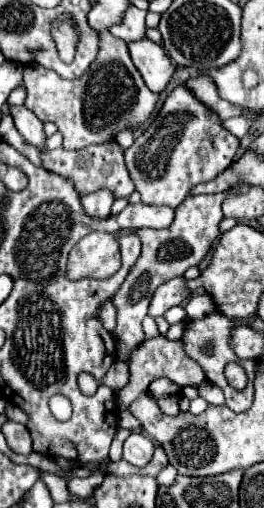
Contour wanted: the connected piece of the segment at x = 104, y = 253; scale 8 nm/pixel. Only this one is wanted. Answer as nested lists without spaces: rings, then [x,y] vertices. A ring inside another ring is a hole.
[[[93,231],[83,237],[69,253],[67,265],[67,279],[79,277],[95,277],[107,279],[121,267],[121,251],[119,251],[119,237],[123,233],[101,233]]]

